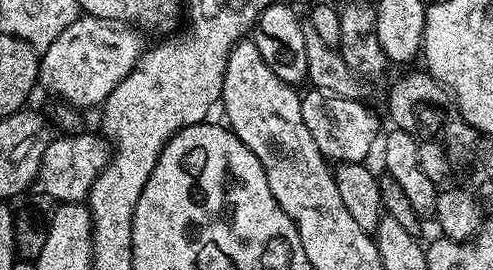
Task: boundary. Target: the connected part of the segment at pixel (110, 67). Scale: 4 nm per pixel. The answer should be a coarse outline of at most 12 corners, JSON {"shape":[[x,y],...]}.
{"shape":[[80,16],[41,54],[39,86],[101,106],[146,44]]}

